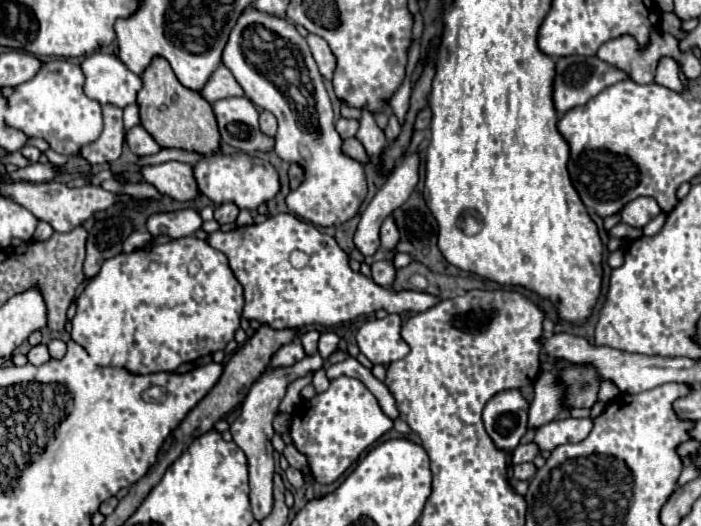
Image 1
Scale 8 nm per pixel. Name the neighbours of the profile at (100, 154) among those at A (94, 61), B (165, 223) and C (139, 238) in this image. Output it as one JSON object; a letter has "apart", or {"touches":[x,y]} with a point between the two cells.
{"A":{"touches":[113,105]},"B":"apart","C":"apart"}

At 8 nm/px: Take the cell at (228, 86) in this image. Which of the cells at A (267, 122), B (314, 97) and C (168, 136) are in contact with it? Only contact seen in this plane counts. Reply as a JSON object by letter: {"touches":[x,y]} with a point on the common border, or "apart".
{"A":"apart","B":{"touches":[233,77]},"C":{"touches":[204,97]}}

